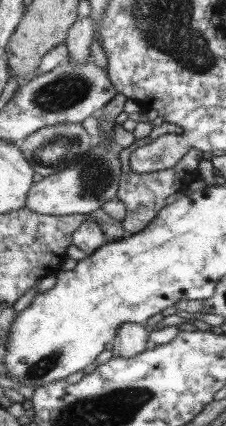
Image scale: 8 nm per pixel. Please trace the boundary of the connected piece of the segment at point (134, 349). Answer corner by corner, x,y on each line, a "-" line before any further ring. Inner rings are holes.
125,323
117,331
111,348
115,359
117,357
135,357
139,353
147,350
147,341
149,341
149,332
146,325

